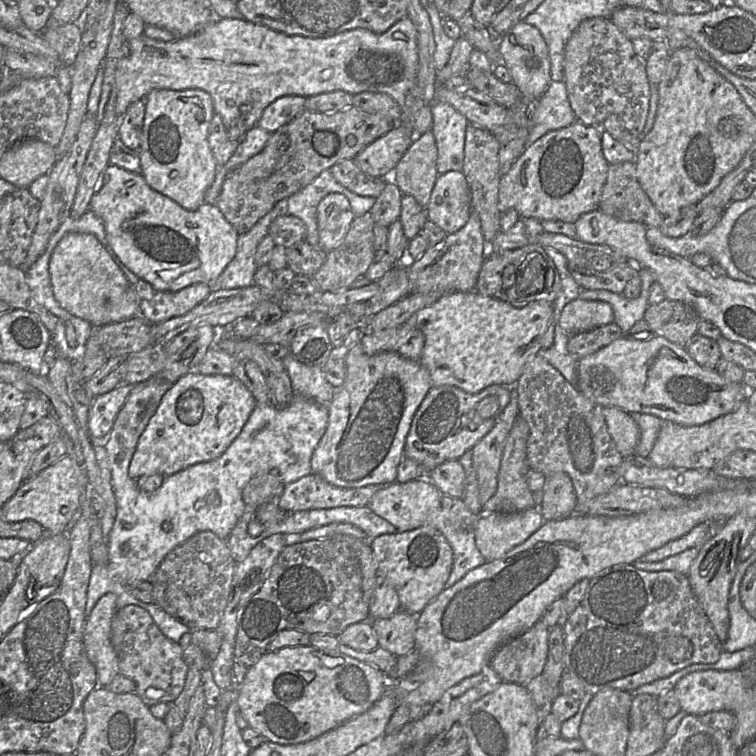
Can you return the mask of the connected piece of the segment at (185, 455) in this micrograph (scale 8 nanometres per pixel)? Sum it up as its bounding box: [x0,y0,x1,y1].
[129,371,255,480]

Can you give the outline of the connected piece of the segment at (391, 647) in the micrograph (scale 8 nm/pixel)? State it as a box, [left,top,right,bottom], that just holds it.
[371,609,416,656]

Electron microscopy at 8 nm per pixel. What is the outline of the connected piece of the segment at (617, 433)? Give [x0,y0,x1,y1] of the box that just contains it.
[603,407,640,458]

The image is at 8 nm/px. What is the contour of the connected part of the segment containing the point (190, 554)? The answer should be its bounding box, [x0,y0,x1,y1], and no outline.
[152,531,236,630]

